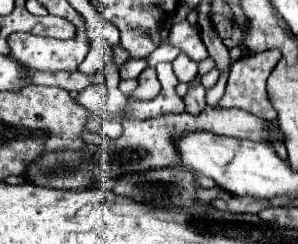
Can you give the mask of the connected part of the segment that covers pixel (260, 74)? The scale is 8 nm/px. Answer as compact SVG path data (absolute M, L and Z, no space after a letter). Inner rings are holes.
M271 49L235 61L227 81L227 91L219 101L219 107L239 107L267 121L277 119L277 111L267 97L265 83L279 57L281 51Z

